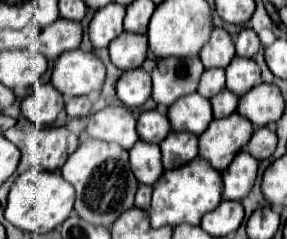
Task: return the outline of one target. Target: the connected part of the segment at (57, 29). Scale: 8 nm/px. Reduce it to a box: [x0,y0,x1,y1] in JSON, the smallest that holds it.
[39,19,81,61]

